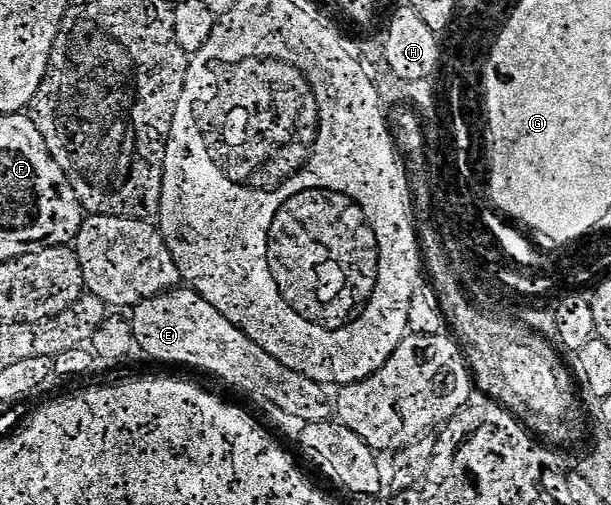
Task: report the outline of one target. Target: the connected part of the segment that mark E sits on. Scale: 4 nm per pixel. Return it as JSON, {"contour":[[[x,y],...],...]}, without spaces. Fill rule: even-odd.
{"contour":[[[178,287],[169,290],[168,293],[160,293],[146,301],[141,301],[132,306],[131,322],[134,329],[136,348],[153,361],[166,361],[169,365],[190,365],[193,369],[202,369],[205,373],[214,373],[221,381],[242,389],[249,397],[257,401],[266,401],[274,405],[281,413],[294,417],[297,423],[308,423],[311,421],[327,421],[331,417],[331,397],[327,394],[326,386],[320,385],[317,381],[307,379],[307,375],[299,375],[299,371],[291,371],[279,363],[263,347],[256,345],[252,339],[245,334],[235,323],[231,323],[211,303],[207,303],[199,296],[194,289]]]}

